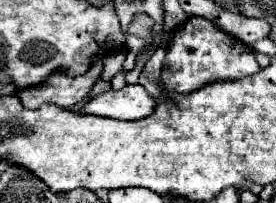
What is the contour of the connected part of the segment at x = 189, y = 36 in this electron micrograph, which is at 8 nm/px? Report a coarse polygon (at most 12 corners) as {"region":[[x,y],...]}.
{"region":[[204,17],[174,31],[164,95],[260,71]]}

